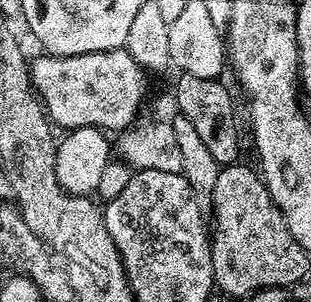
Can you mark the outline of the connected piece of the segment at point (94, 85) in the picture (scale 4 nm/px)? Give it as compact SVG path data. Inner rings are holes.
M126 48L72 57L42 56L30 62L31 88L35 90L48 118L58 128L60 125L60 130L93 127L122 131L136 124L138 117L135 116L147 97L149 73L138 65Z

